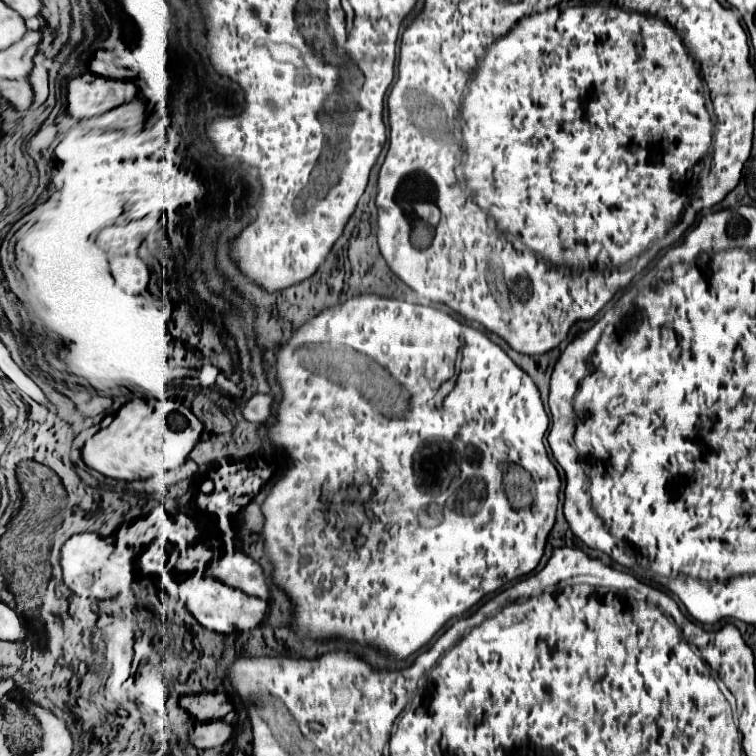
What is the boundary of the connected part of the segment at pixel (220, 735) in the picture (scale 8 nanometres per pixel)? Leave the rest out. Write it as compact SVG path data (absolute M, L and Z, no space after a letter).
M209 721L191 733L191 741L199 749L211 749L211 747L223 747L227 741L233 739L233 725L227 721Z

